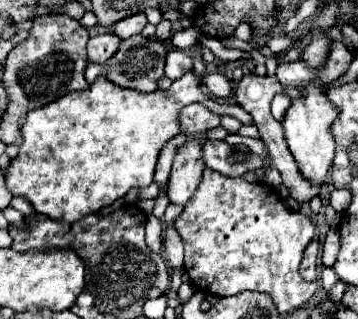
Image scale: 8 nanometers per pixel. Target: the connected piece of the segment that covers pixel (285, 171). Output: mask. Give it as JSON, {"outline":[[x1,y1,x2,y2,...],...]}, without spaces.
{"outline":[[255,73,243,75,241,81,239,81,237,87,235,87,237,103,239,103,239,105,253,117,253,121,255,121,259,133,261,133,261,139,263,139,263,143,265,143,267,149,269,149,269,157,271,157,269,167,259,167,259,169,253,171,255,177,261,179,269,169,277,169,277,171,281,173,281,177,283,177,283,185,289,189,291,197,293,197,295,201,303,203,303,201,309,201,313,195,317,195,317,193,319,193,319,187,311,187,311,183,305,183,305,179,301,179,301,173,297,171,295,159,293,159,293,155,291,155,291,151,289,151,289,147,287,147,287,143,285,143,283,127,281,127,281,123,277,123,277,121,273,119,273,115,271,115,271,99,275,97,275,93,279,92,285,92,291,99,294,99,298,96,299,89,297,87,283,88,281,83,279,83,275,77,269,77,269,75,259,77,259,75,255,75]]}

